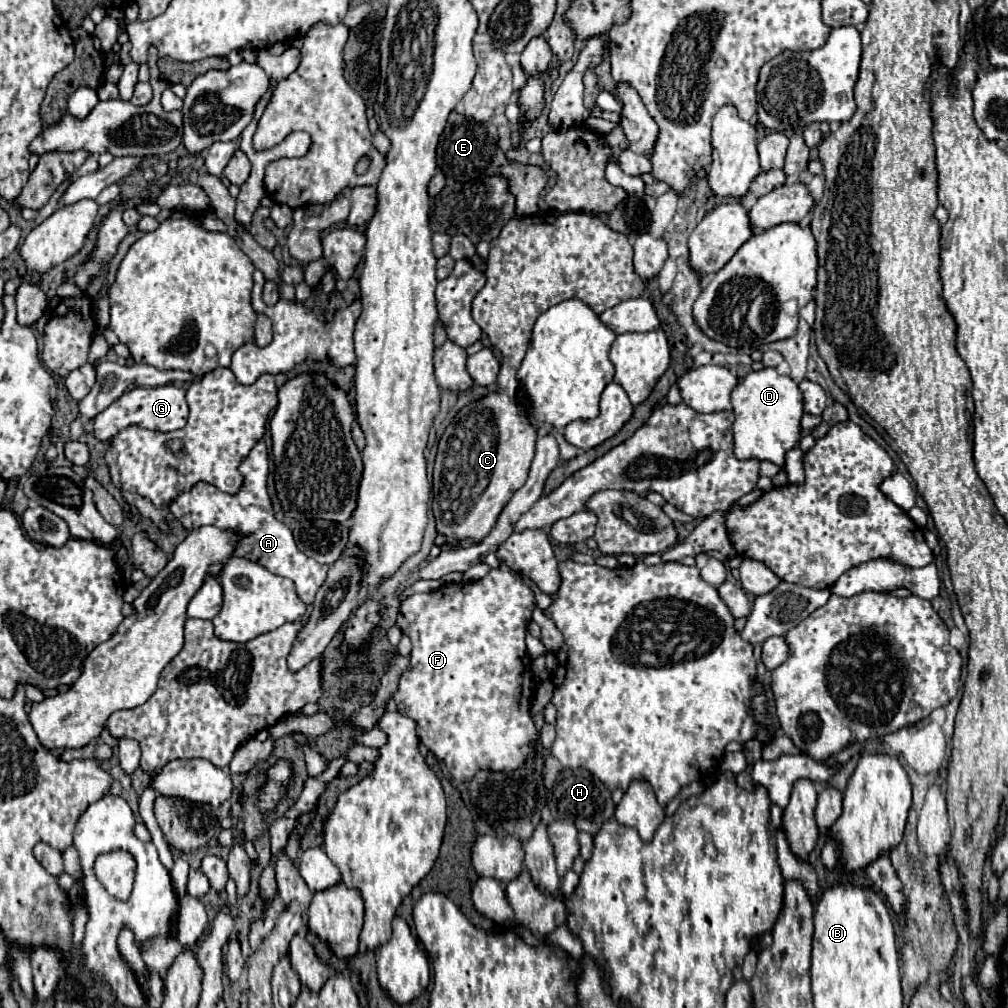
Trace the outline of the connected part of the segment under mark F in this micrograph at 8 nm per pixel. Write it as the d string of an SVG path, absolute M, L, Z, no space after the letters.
M501 564L501 568L491 570L485 578L477 580L477 582L467 582L467 584L445 584L435 592L427 592L427 594L413 594L409 598L405 598L399 606L399 616L397 616L397 628L407 634L411 638L413 644L413 652L411 652L411 668L401 676L399 680L399 690L395 694L395 704L397 710L409 718L415 720L417 724L417 734L419 740L445 764L447 772L451 774L453 780L457 782L469 782L475 772L481 770L497 770L497 772L509 772L515 770L519 766L525 764L527 756L531 754L531 742L535 742L539 738L535 724L531 720L529 714L529 700L531 700L531 658L527 658L527 648L525 648L525 622L527 618L531 618L531 610L533 610L533 602L535 596L533 592L521 582L521 576L515 574L507 564Z

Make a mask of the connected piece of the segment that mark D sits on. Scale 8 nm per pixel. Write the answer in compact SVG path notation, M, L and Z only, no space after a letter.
M775 368L749 372L731 392L735 412L733 424L733 452L739 460L769 460L775 466L785 466L785 452L801 440L803 394L789 376L779 376Z

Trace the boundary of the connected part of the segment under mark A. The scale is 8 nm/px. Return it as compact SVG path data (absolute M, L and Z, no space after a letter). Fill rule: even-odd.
M263 442L255 444L251 448L249 456L245 456L245 460L241 460L239 472L243 476L243 484L235 494L221 492L217 486L201 482L201 484L195 484L189 492L183 492L181 496L177 496L177 500L173 500L173 504L169 506L171 514L181 522L181 526L185 530L193 530L193 528L211 524L211 526L217 526L221 530L231 530L231 532L245 534L235 544L233 556L247 558L251 562L257 562L257 564L265 566L269 572L273 572L277 576L293 580L299 600L305 602L307 606L313 604L317 590L325 582L329 566L319 564L317 560L305 556L297 548L291 530L281 520L275 518L273 502L271 502L269 492L267 492L269 456L267 456L267 446Z

